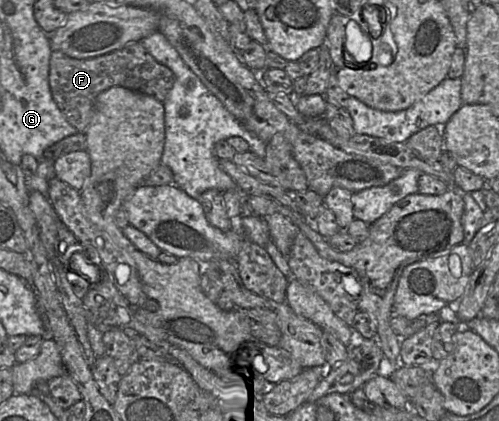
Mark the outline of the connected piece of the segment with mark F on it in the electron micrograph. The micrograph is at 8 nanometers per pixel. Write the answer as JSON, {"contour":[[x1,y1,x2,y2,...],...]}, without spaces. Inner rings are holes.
{"contour":[[132,42,110,53,88,59,71,58,52,51,49,64,49,86,52,97,67,121,85,134,96,97,110,87,120,86,163,102,175,82,173,72,158,63,140,42]]}

